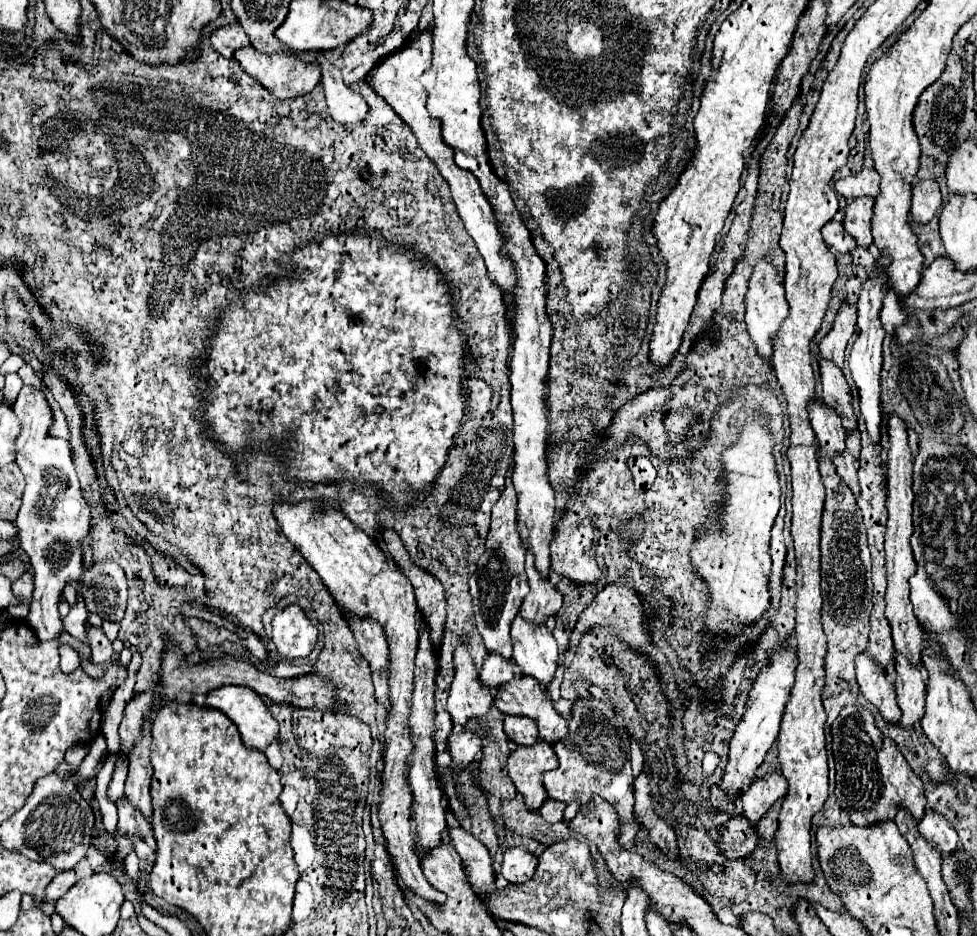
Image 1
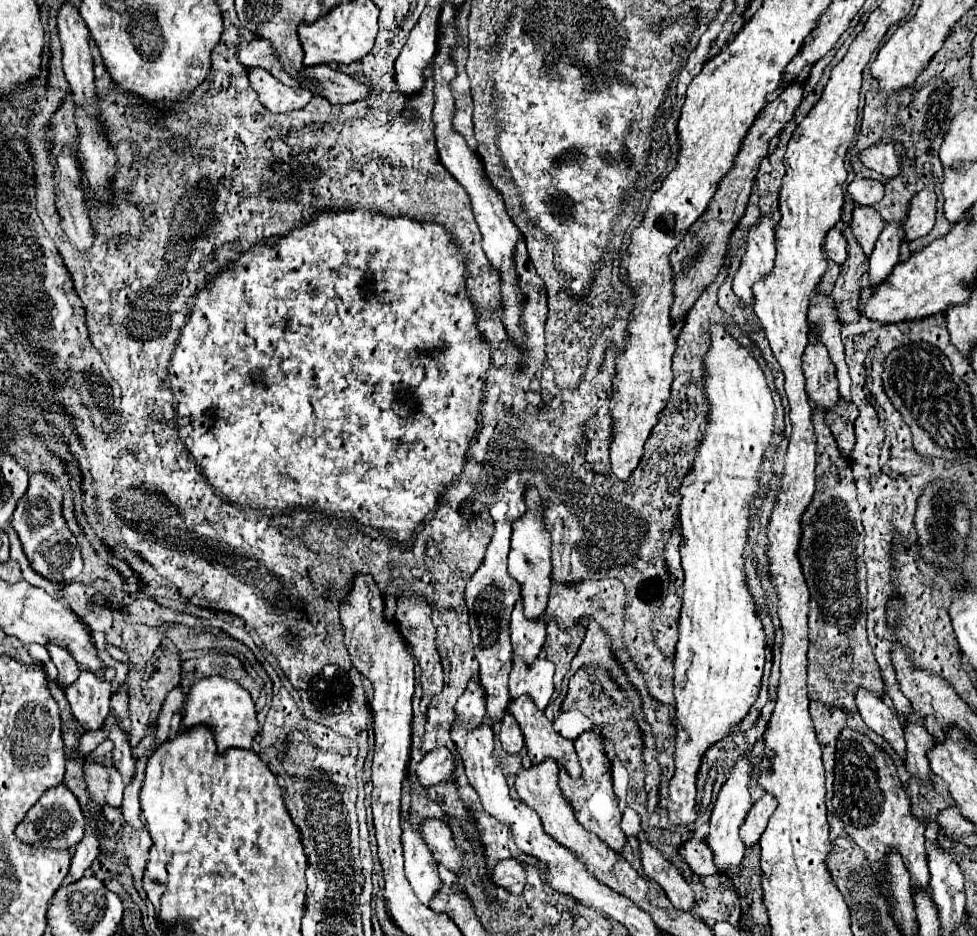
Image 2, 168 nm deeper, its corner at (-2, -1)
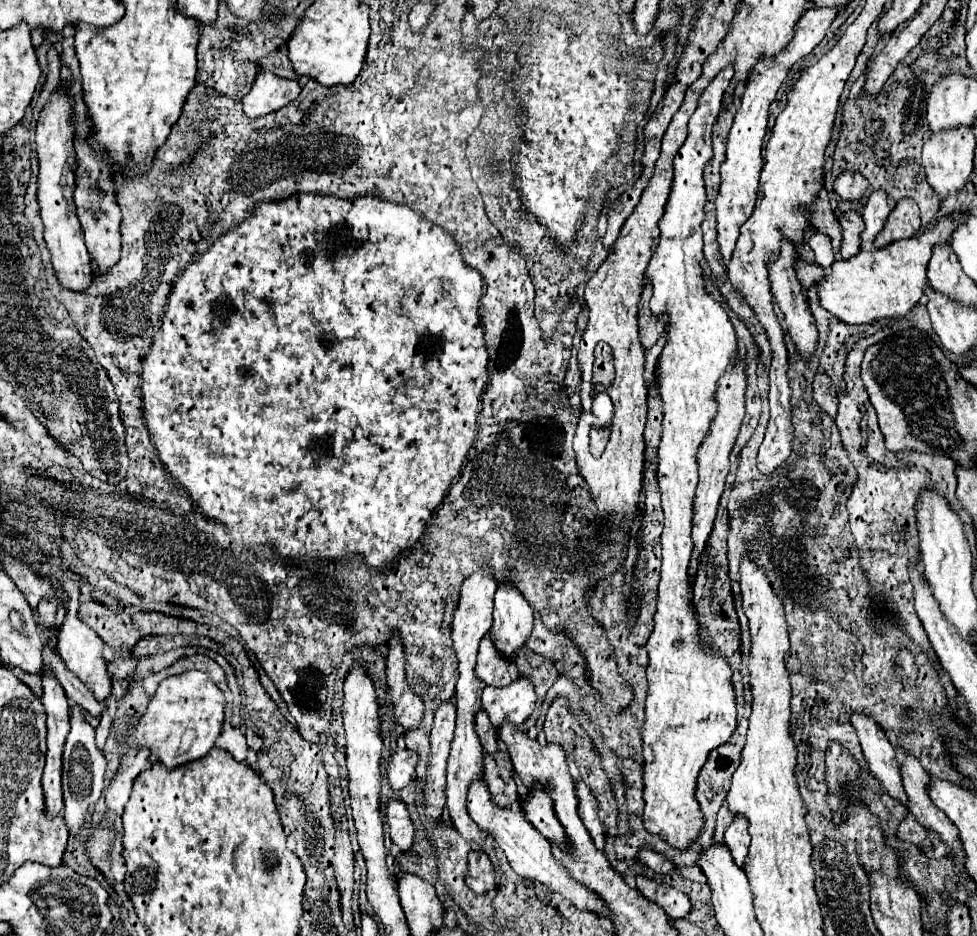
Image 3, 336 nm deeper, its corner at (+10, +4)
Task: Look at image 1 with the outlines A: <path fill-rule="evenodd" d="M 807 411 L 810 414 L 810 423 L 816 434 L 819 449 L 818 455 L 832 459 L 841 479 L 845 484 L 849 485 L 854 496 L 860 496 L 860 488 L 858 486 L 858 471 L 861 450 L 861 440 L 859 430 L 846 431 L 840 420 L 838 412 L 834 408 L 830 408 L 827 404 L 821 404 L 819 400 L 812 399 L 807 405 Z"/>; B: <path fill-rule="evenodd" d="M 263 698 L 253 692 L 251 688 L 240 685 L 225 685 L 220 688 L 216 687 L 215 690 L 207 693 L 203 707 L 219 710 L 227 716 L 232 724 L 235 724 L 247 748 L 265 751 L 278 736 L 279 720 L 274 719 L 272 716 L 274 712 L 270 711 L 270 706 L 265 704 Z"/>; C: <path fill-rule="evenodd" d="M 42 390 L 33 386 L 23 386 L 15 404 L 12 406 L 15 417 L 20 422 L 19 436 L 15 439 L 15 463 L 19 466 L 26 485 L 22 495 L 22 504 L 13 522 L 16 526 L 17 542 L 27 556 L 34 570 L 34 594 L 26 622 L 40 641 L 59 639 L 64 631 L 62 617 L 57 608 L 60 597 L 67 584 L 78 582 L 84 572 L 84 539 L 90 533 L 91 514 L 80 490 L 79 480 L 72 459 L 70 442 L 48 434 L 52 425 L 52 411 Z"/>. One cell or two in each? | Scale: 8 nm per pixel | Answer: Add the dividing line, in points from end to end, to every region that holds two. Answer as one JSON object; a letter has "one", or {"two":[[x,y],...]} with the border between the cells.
{"A":{"two":[[846,431],[844,448],[831,458]]},"B":"one","C":"one"}

